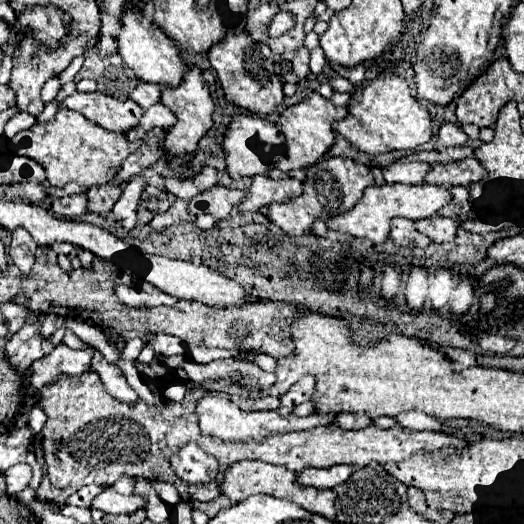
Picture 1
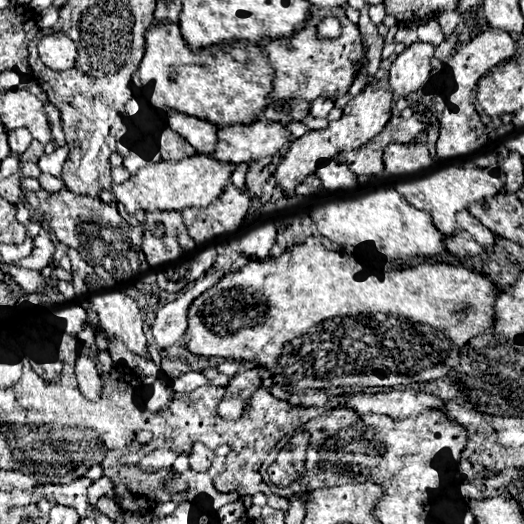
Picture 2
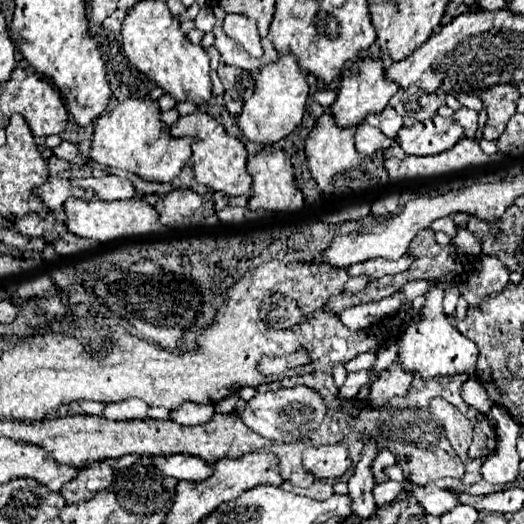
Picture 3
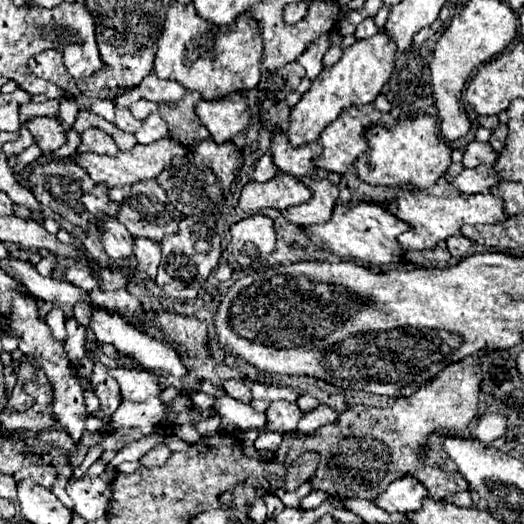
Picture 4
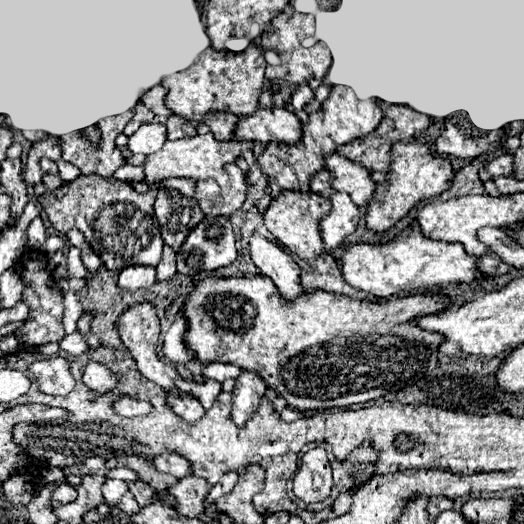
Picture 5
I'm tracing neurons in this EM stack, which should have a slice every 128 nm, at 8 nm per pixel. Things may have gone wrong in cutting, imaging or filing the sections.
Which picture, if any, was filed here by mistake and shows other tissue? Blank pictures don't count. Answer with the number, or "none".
none

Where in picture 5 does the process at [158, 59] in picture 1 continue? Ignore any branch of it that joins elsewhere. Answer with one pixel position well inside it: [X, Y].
[269, 125]

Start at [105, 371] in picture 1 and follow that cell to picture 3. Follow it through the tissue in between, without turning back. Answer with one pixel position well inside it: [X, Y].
[393, 382]

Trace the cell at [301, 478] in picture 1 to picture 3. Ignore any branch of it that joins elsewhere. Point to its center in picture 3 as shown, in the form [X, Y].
[189, 469]

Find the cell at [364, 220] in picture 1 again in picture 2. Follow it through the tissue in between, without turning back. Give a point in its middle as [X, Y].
[438, 191]

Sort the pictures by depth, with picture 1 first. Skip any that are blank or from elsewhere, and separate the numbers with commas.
1, 3, 4, 2, 5

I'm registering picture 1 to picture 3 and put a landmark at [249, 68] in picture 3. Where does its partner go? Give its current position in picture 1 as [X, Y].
[277, 56]

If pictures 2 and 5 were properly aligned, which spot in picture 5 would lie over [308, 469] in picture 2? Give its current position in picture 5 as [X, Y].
[328, 484]

